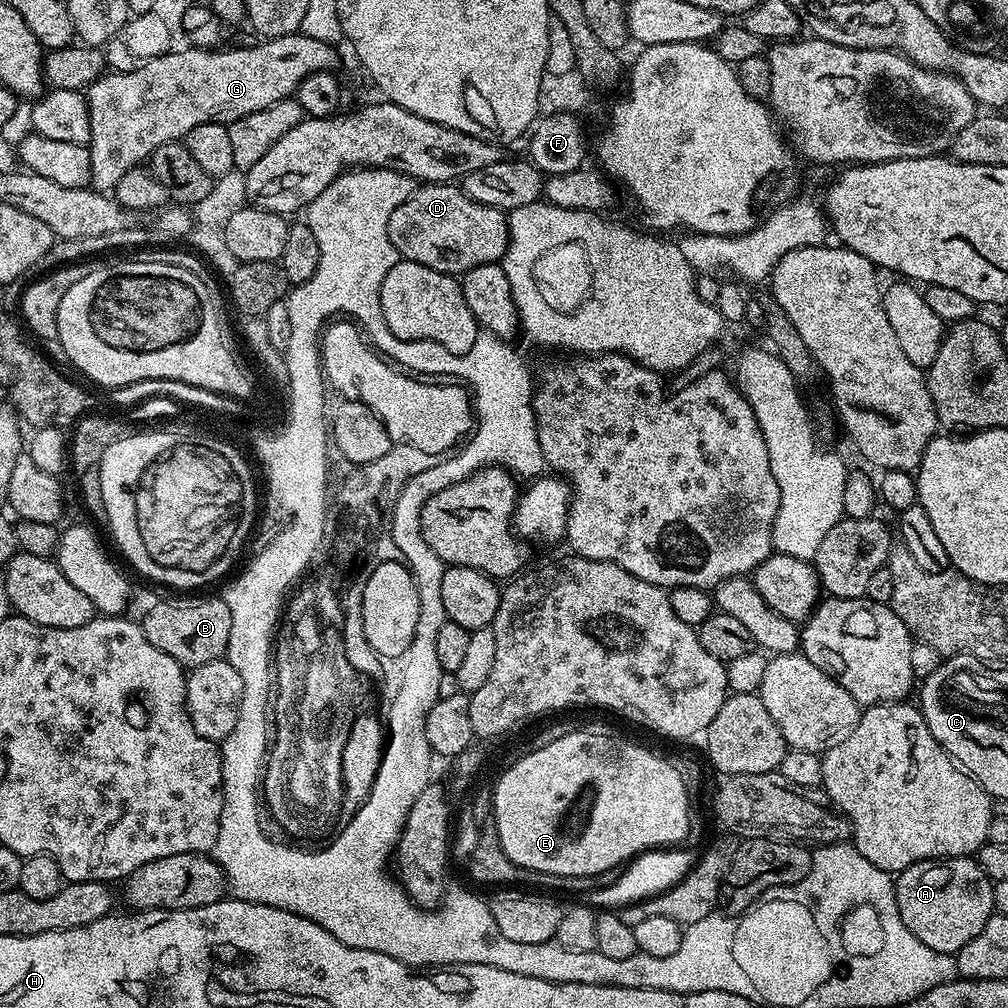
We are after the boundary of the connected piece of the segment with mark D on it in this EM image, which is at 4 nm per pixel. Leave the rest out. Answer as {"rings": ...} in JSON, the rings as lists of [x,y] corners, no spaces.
{"rings":[[[421,183],[390,214],[390,242],[403,259],[430,266],[439,272],[463,274],[474,266],[500,264],[508,252],[508,218],[498,208],[474,202],[455,183]]]}

